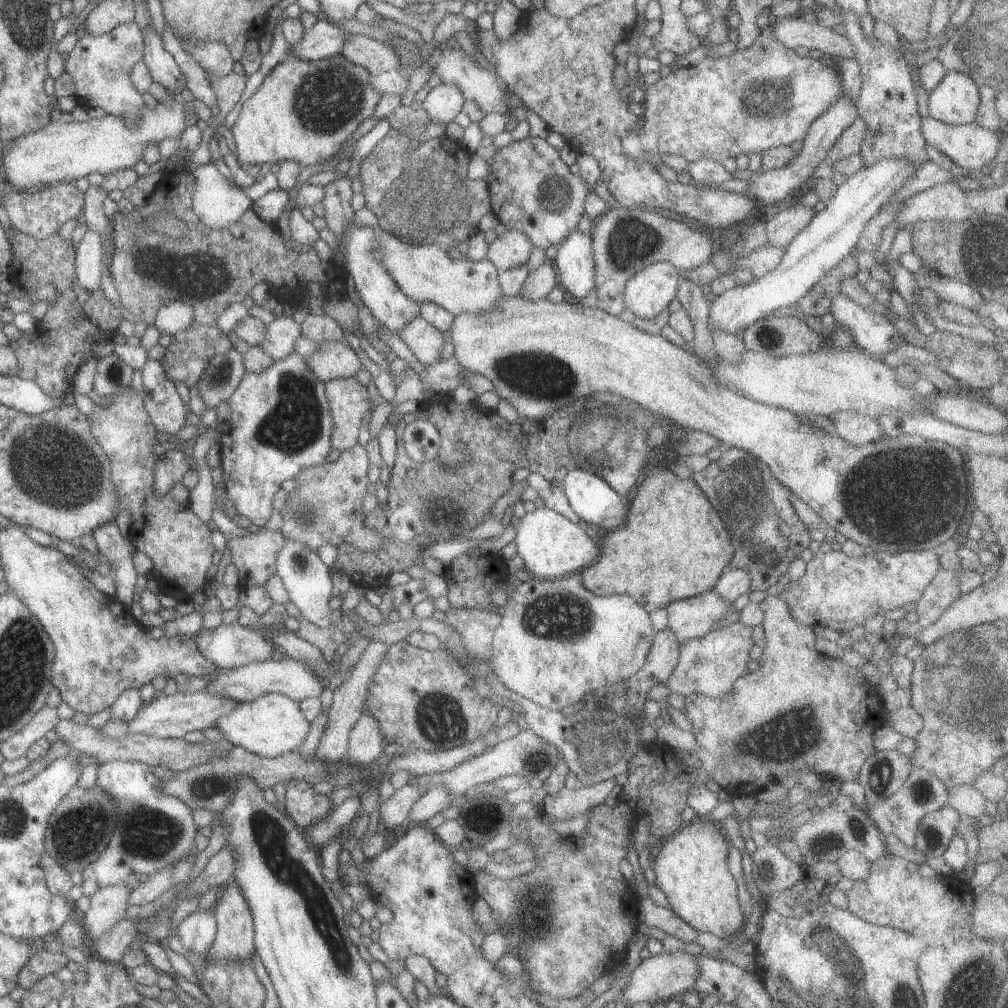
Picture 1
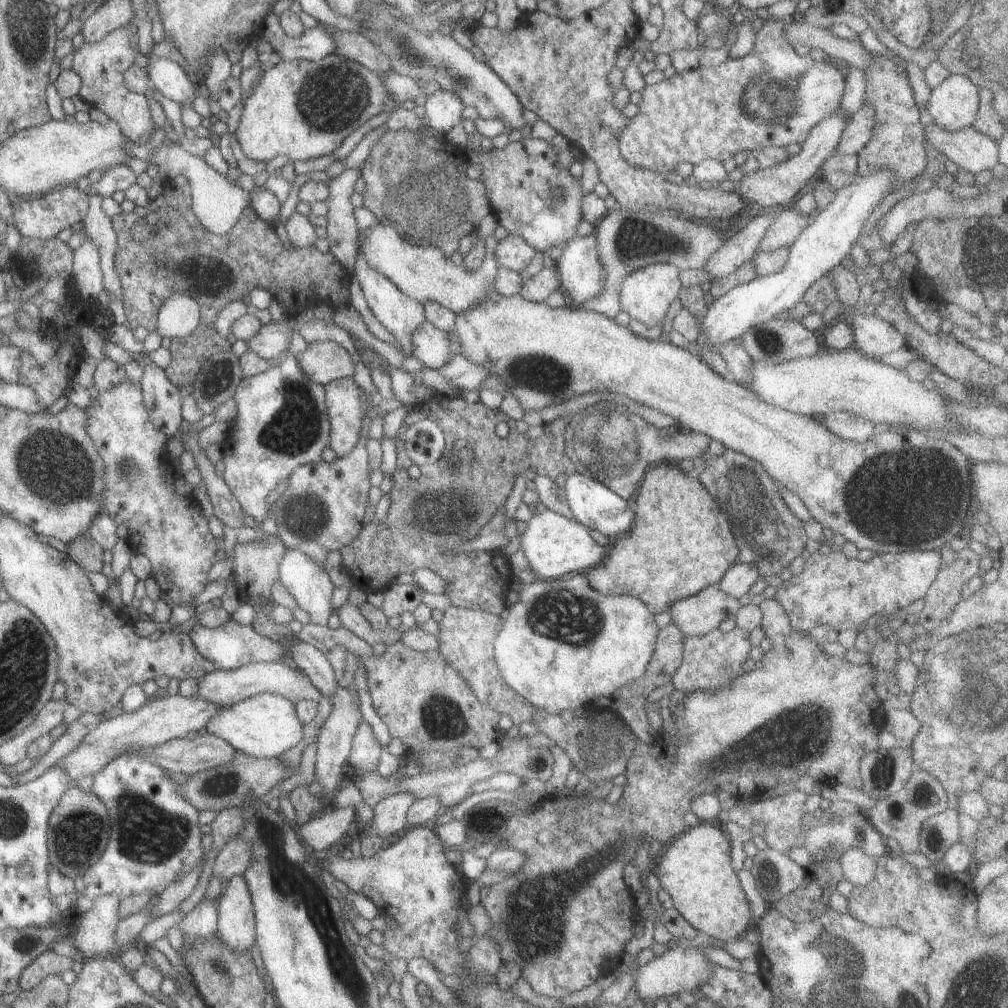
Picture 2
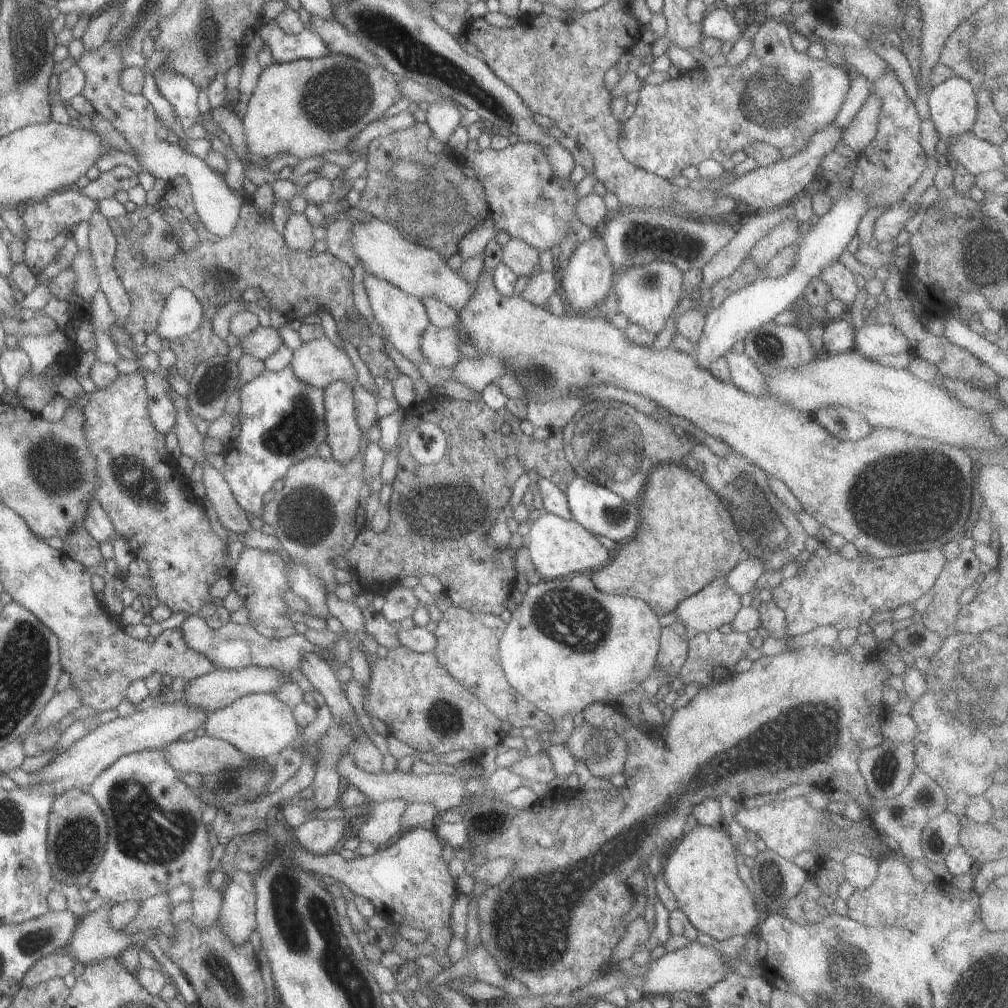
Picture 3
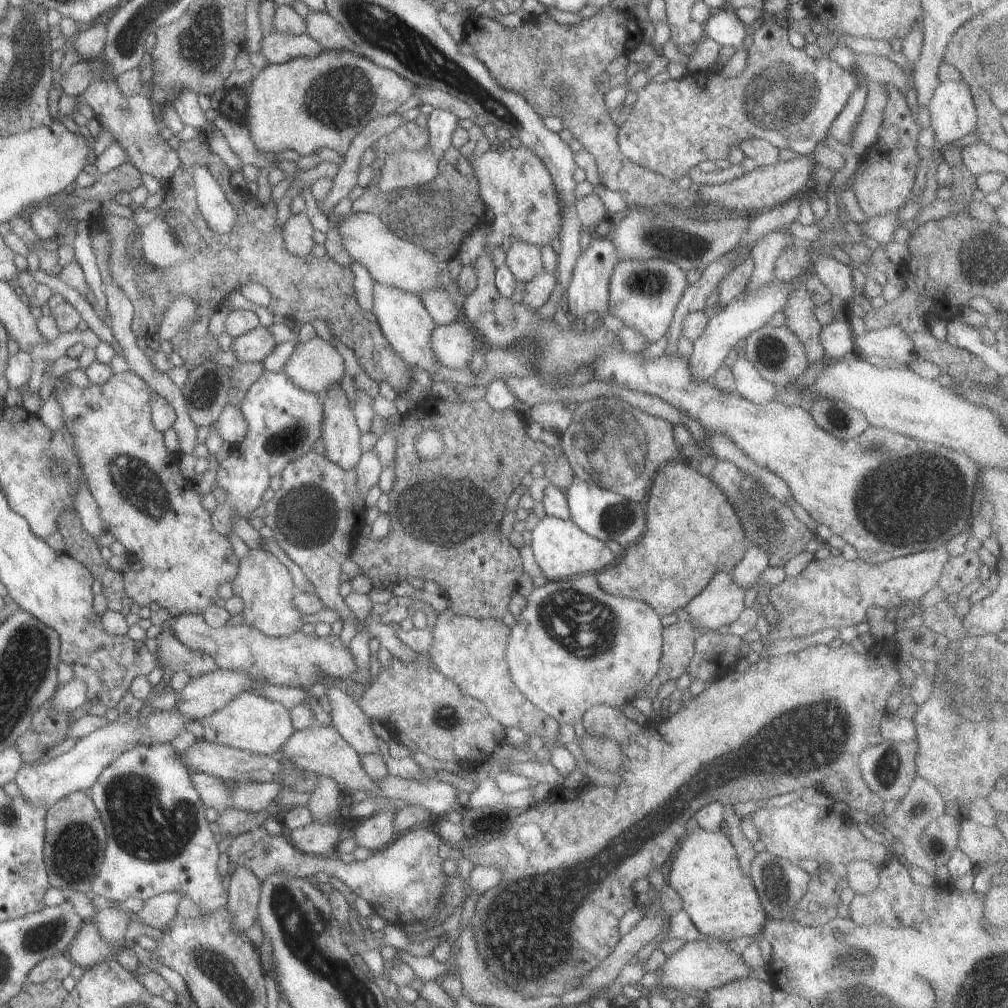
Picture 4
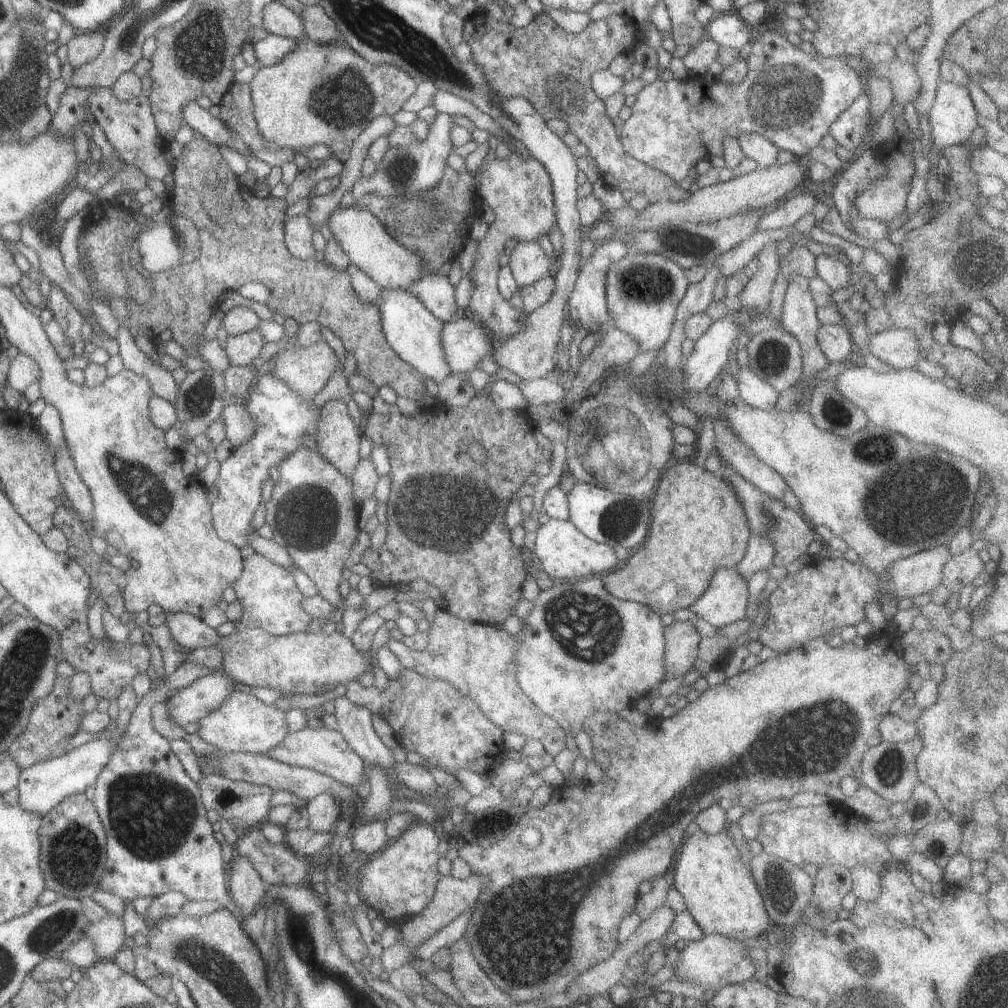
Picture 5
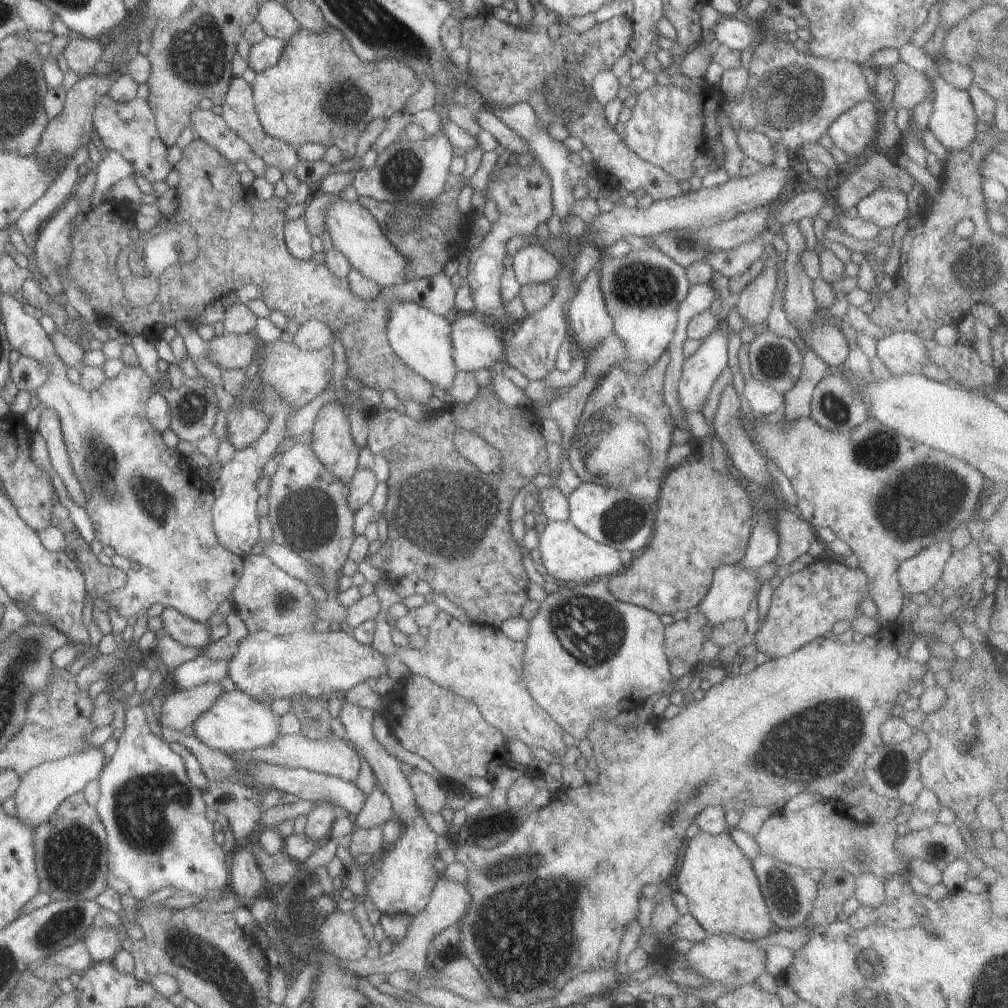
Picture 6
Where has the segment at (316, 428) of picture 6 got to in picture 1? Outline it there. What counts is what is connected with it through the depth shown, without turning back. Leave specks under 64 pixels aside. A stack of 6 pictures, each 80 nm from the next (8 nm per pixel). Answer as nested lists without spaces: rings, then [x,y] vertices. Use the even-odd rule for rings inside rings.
[[[339,377],[324,382],[333,428],[330,448],[339,452],[350,449],[357,443],[363,418],[369,417],[367,387],[353,377]]]

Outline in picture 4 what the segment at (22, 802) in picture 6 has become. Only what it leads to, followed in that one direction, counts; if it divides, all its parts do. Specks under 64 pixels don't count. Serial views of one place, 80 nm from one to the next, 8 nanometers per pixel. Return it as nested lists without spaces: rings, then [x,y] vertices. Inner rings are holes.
[[[173,708],[164,711],[155,711],[148,715],[146,719],[130,719],[128,722],[122,723],[117,720],[114,722],[108,722],[105,726],[82,736],[79,741],[76,742],[73,747],[63,754],[48,760],[47,762],[33,763],[32,765],[22,764],[19,770],[15,773],[14,782],[19,789],[19,794],[22,799],[25,799],[31,806],[42,806],[48,809],[55,804],[60,798],[72,793],[73,791],[84,791],[95,782],[95,779],[99,776],[99,773],[112,761],[115,760],[124,750],[131,748],[137,743],[169,743],[175,736],[181,734],[184,731],[185,724],[188,721],[184,716],[178,713]]]

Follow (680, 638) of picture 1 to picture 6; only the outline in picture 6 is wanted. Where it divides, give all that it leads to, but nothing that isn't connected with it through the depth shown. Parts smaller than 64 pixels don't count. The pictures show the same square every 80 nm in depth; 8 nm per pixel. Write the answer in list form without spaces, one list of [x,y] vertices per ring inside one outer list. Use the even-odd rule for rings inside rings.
[[[739,564],[721,565],[713,571],[708,591],[693,611],[700,612],[707,619],[708,626],[741,619],[755,600],[759,589],[760,580],[756,577],[755,570],[743,568]]]

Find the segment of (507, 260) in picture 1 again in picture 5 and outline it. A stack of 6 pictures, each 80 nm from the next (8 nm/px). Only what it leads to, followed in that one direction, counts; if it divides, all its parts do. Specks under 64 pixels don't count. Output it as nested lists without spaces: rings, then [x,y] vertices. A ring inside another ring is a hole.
[[[518,240],[509,254],[508,265],[519,287],[549,277],[550,260],[537,242]]]

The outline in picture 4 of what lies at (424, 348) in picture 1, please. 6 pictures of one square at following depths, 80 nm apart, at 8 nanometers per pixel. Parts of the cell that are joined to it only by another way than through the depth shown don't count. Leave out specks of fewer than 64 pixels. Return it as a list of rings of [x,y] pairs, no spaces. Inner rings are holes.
[[[458,319],[446,325],[435,325],[435,328],[431,331],[429,346],[440,366],[461,370],[468,366],[473,352],[479,350],[481,344],[476,332],[465,322]]]

